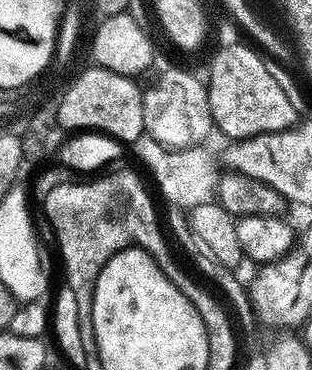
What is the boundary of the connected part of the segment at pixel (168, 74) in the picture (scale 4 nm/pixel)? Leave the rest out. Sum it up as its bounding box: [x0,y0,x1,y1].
[143,69,214,150]

